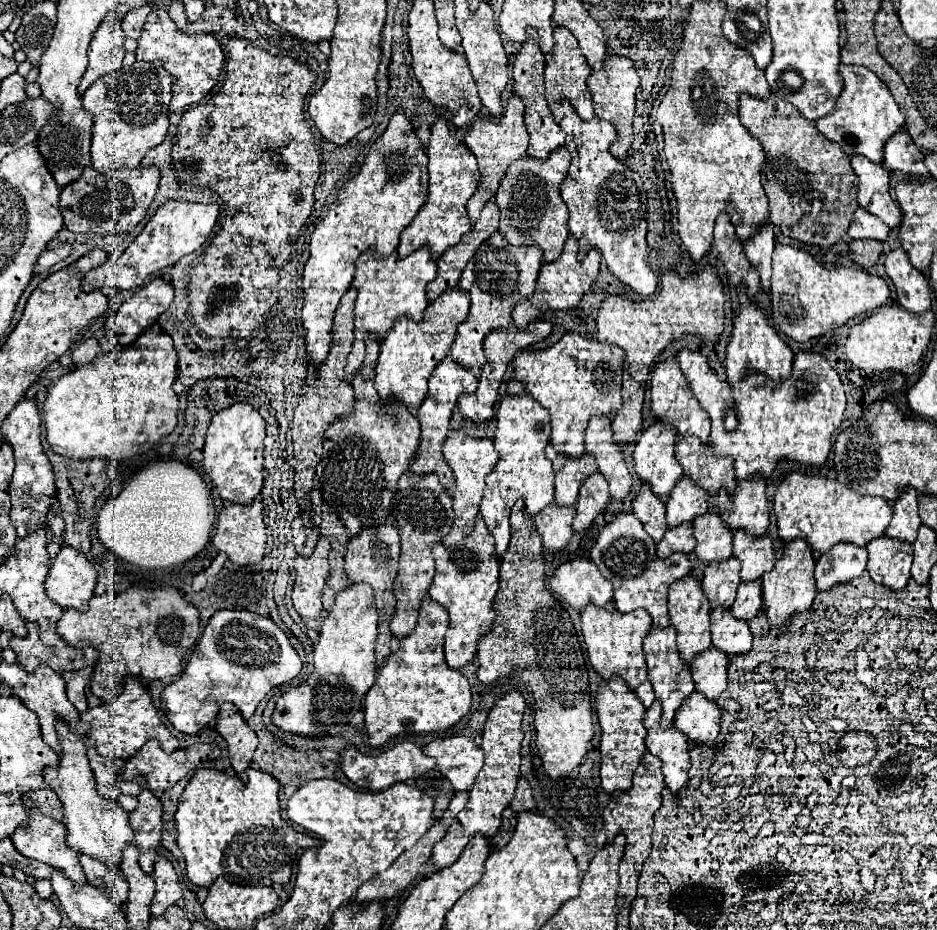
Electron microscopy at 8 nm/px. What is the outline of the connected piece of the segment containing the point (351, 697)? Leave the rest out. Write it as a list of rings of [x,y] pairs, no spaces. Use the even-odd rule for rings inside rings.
[[[349,584],[337,592],[329,614],[323,618],[319,640],[313,650],[313,672],[297,688],[285,692],[275,706],[273,724],[309,738],[337,736],[351,716],[361,708],[361,700],[375,682],[375,638],[377,608],[369,584]]]

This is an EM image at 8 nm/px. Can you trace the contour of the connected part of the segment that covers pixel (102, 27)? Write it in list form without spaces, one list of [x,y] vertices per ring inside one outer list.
[[[109,12],[105,20],[99,24],[91,44],[89,44],[89,64],[79,84],[79,94],[83,94],[89,84],[105,74],[113,74],[121,70],[121,62],[125,56],[123,50],[125,32],[121,30],[121,18],[117,12]]]

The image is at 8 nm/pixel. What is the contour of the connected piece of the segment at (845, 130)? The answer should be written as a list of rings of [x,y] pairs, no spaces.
[[[839,64],[839,74],[843,78],[843,90],[837,98],[837,106],[833,112],[829,112],[825,118],[815,120],[819,132],[837,142],[845,154],[861,154],[869,158],[875,164],[883,162],[883,148],[889,136],[893,136],[897,130],[903,128],[903,114],[889,94],[889,90],[883,86],[883,82],[867,68],[861,66],[845,66]]]

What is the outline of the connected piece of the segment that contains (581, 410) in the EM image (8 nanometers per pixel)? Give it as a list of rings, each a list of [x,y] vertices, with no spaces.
[[[579,332],[551,334],[521,350],[513,360],[515,378],[525,390],[551,412],[551,444],[565,456],[583,456],[583,434],[591,416],[615,414],[621,400],[621,374],[625,354],[619,346],[599,342],[595,336],[585,338]]]

